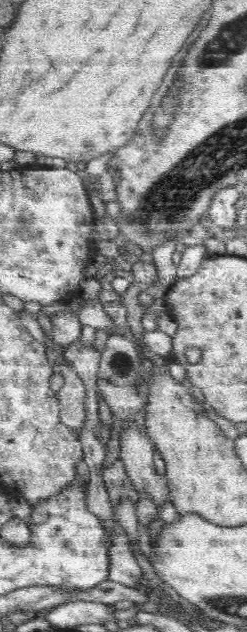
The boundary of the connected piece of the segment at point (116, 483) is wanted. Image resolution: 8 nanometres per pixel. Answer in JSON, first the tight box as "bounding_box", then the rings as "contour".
{"bounding_box":[103,460,139,506],"contour":[[[115,460],[107,468],[103,468],[103,482],[110,498],[110,503],[115,506],[123,498],[129,498],[137,504],[139,492],[133,488],[132,480],[129,480],[125,465],[121,460]]]}

